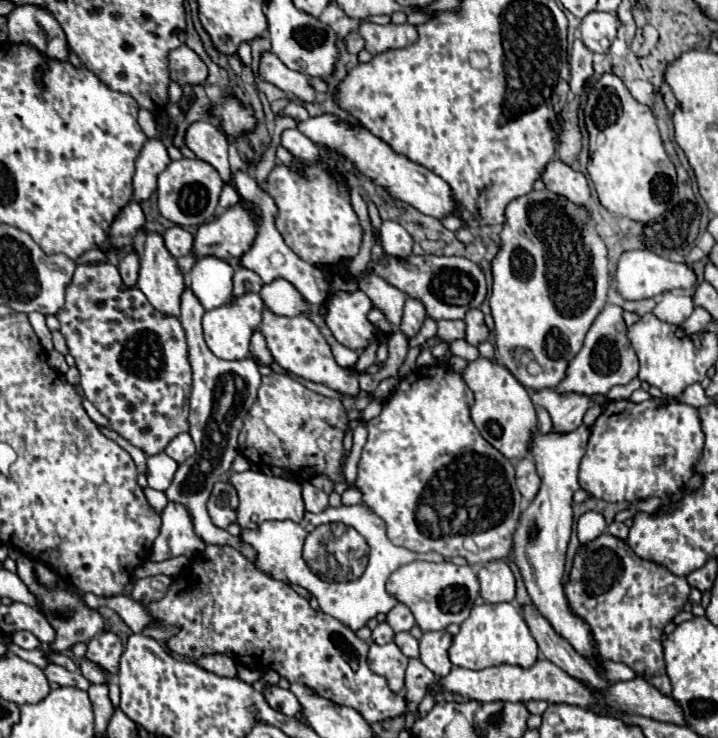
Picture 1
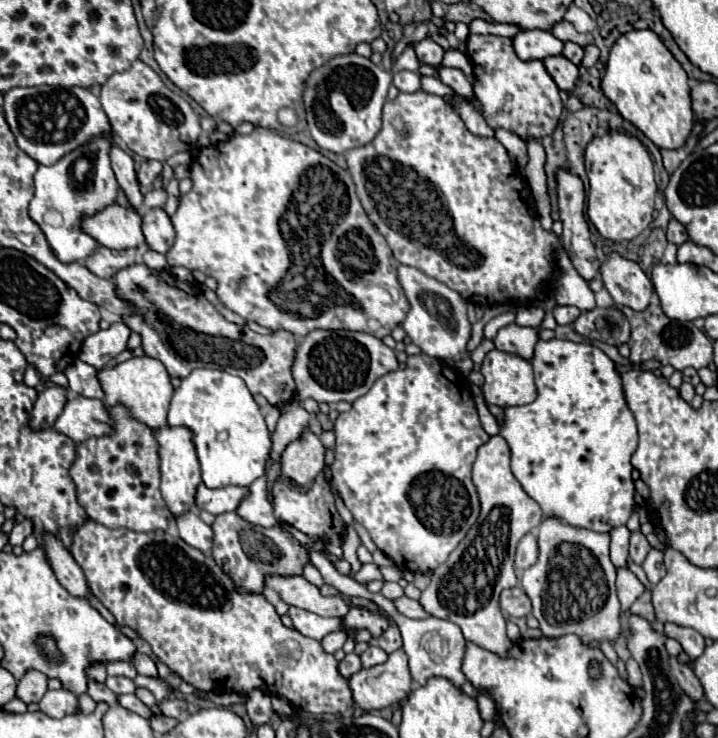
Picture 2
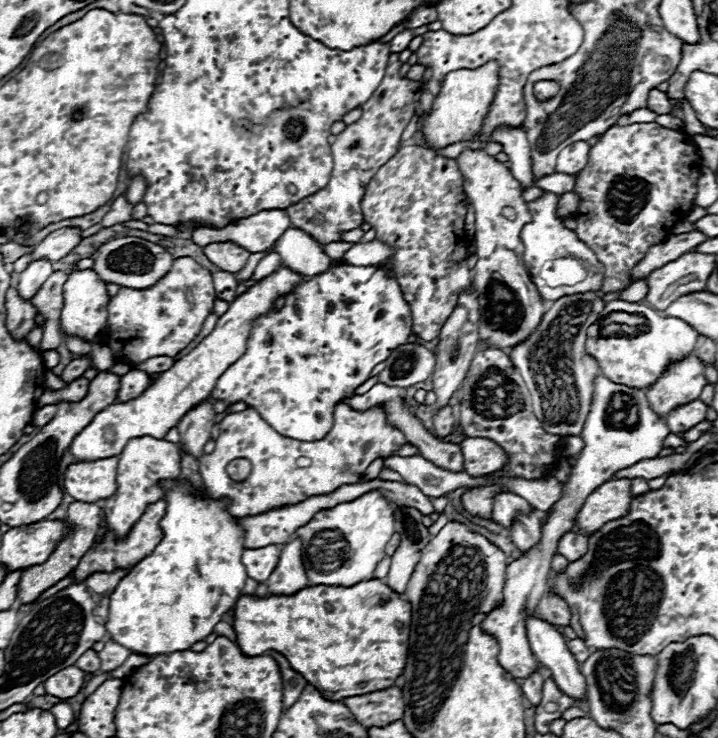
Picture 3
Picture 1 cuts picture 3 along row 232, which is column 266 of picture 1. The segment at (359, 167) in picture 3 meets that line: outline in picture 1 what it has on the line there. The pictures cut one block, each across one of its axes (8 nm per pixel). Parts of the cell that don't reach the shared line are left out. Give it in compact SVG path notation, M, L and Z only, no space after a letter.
M264 308L260 332L266 338L268 348L270 348L272 356L276 358L276 364L282 366L284 370L292 372L294 376L324 384L324 386L328 386L340 394L346 394L350 398L358 396L358 392L360 392L358 374L350 368L342 368L336 364L336 360L330 352L330 344L326 342L322 332L316 328L316 324L312 324L306 316L284 318L284 316L276 316L276 314L268 312L268 308Z

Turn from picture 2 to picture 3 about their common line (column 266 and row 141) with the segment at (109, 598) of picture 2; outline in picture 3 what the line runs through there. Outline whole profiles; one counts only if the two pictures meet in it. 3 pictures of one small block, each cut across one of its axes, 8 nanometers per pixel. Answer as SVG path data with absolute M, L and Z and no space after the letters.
M650 124L612 126L602 140L590 148L586 168L578 174L574 192L582 198L576 220L576 236L596 252L606 268L602 294L622 292L632 284L632 268L644 254L664 242L672 228L694 208L696 182L702 174L702 160L692 136Z

